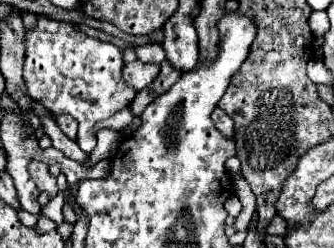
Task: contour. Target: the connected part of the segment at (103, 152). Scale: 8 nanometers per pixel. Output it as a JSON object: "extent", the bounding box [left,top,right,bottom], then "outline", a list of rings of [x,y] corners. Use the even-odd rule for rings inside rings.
{"extent":[82,129,120,167],"outline":[[[102,129],[102,131],[98,131],[96,137],[98,137],[98,143],[92,149],[92,153],[88,153],[88,159],[82,163],[84,167],[94,167],[98,161],[110,159],[112,153],[114,153],[114,149],[120,143],[120,133],[116,133],[112,129]]]}

